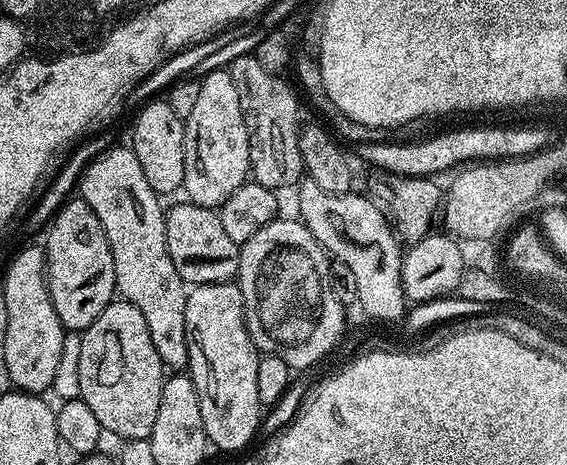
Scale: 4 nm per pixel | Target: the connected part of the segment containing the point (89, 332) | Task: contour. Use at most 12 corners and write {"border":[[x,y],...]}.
{"border":[[114,299],[80,333],[79,400],[101,430],[148,439],[166,366]]}

